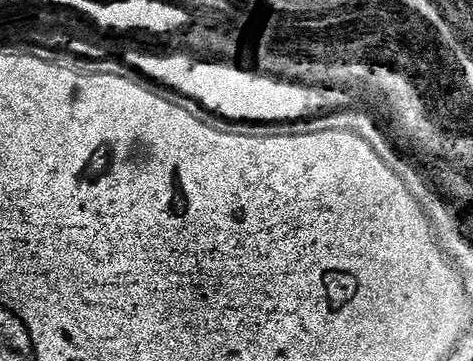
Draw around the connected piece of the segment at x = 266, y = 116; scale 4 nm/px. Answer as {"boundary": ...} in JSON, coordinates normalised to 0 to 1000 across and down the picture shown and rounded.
{"boundary":[[[279,144],[271,150],[268,169],[288,199],[292,191],[292,205],[323,202],[323,213],[357,224],[370,252],[429,285],[429,296],[484,335],[643,335],[740,288],[740,249],[729,241],[632,235],[571,211],[562,224],[543,224],[543,213],[518,213],[518,202],[493,202],[493,191],[400,180],[400,169],[323,169],[323,158],[288,158]]]}

